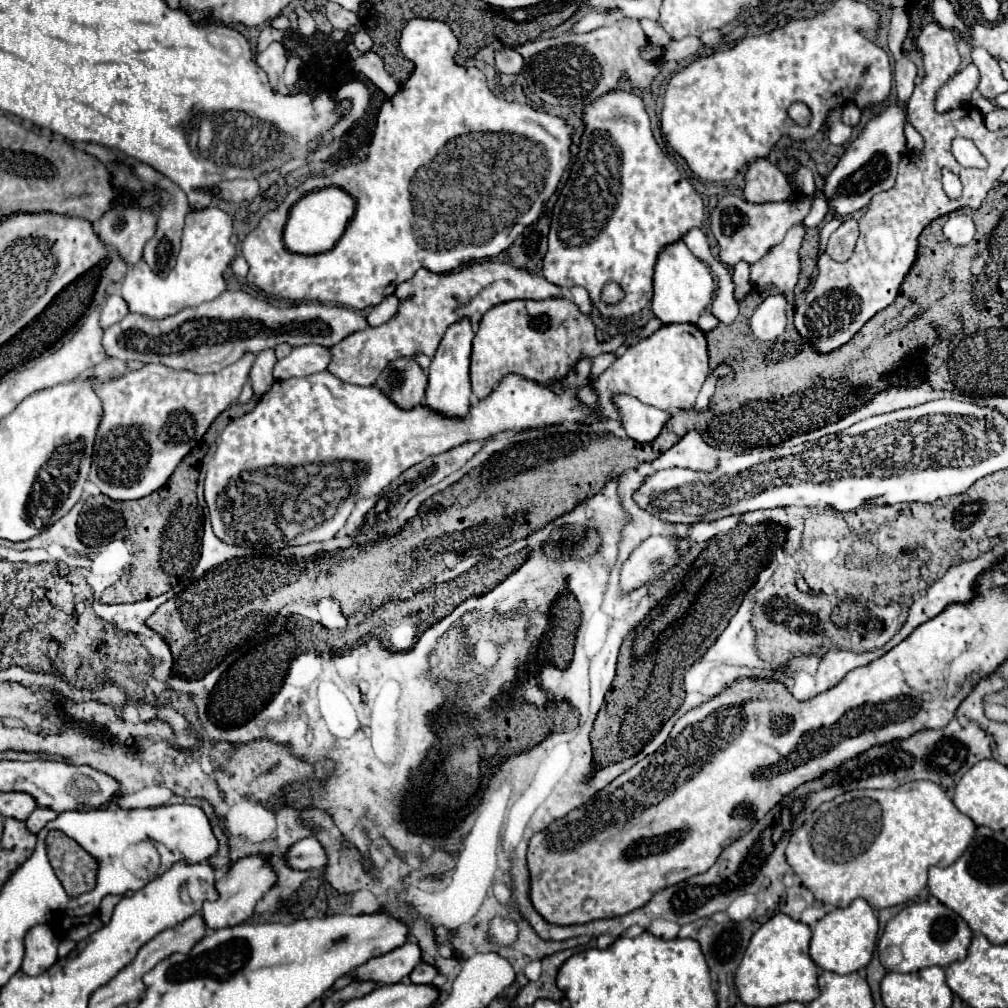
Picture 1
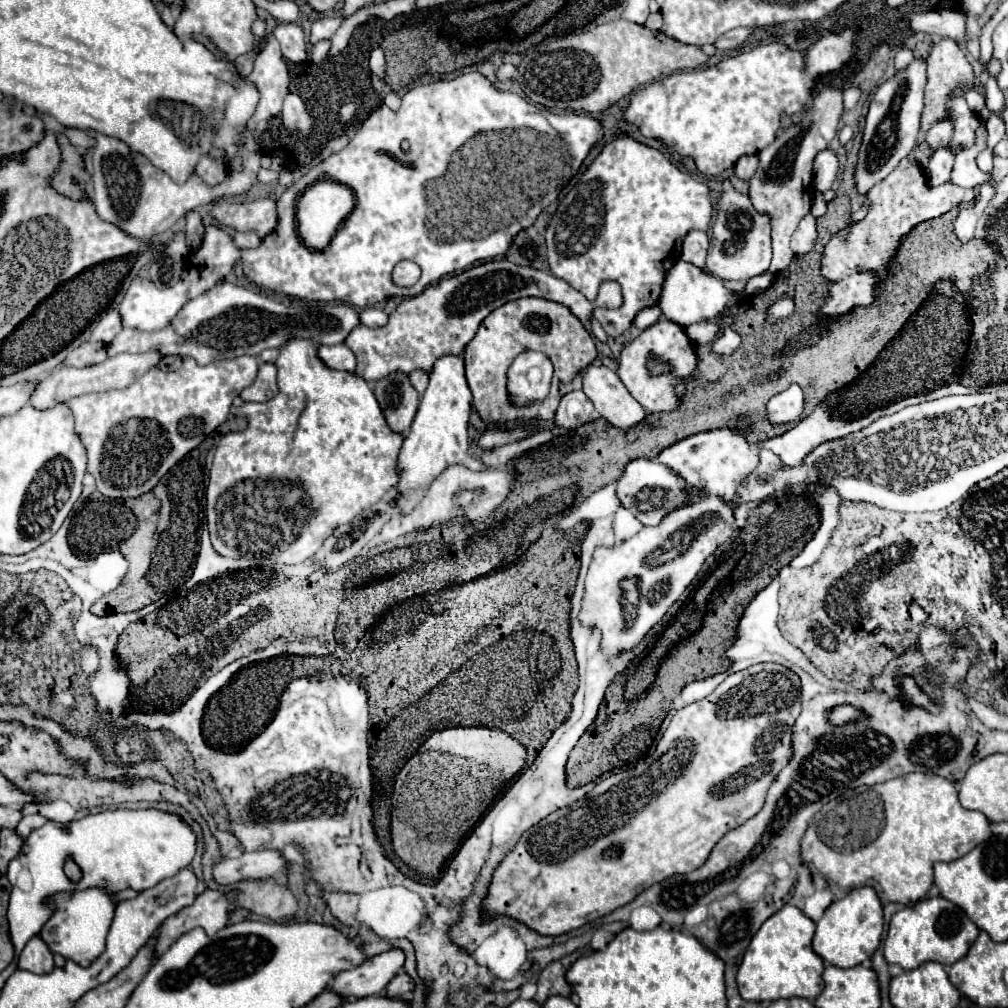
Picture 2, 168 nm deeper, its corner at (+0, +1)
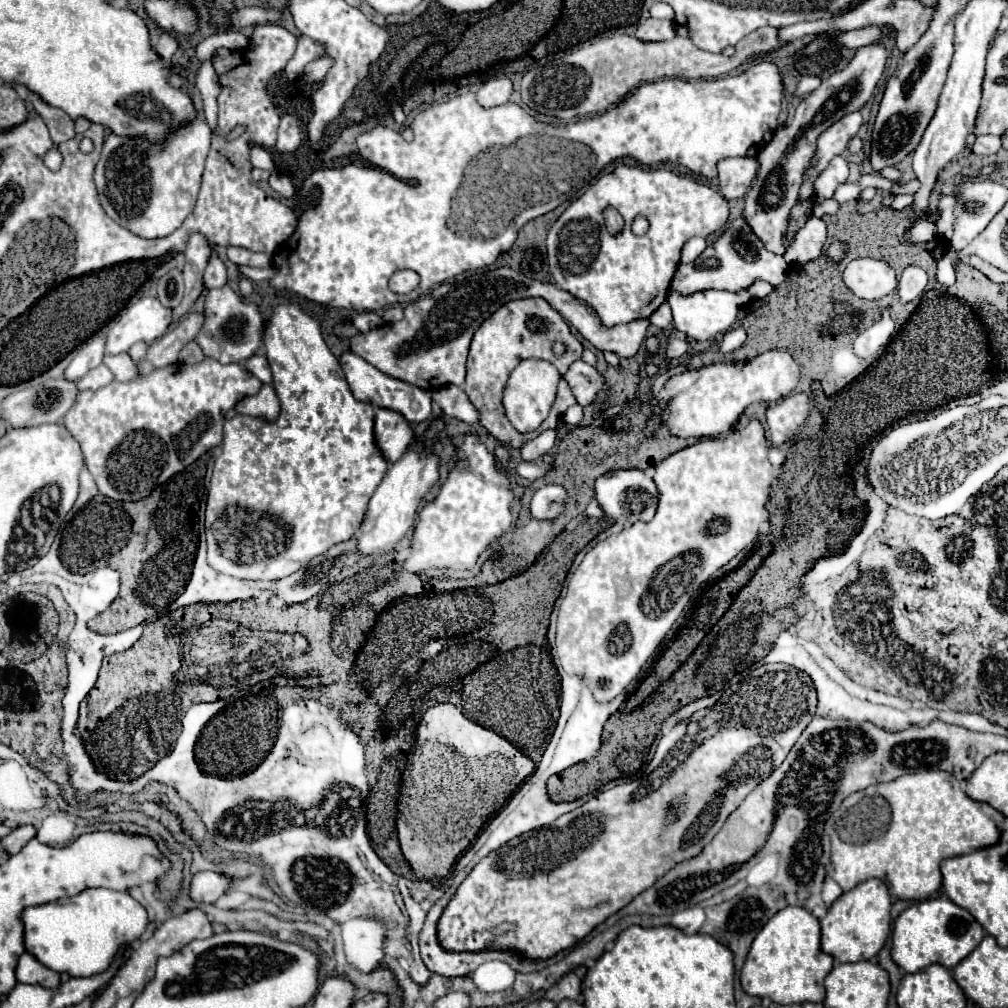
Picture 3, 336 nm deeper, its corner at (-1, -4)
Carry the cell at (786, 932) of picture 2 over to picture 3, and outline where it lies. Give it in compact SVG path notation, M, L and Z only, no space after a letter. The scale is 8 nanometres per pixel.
M786 906L774 914L758 932L740 972L746 994L770 998L776 1004L822 1002L826 996L824 978L832 970L834 958L820 950L820 922L800 906Z

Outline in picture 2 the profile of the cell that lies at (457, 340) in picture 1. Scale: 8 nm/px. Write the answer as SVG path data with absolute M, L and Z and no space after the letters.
M441 357L435 363L433 373L429 375L429 387L423 393L423 399L419 403L417 415L411 423L409 433L405 435L399 459L397 459L397 471L399 481L395 485L395 499L401 501L401 515L409 515L415 505L423 499L429 485L437 479L437 475L455 463L467 465L471 471L487 471L489 467L483 465L483 461L471 459L467 455L467 423L469 423L469 411L471 411L471 391L465 381L465 367L463 357Z

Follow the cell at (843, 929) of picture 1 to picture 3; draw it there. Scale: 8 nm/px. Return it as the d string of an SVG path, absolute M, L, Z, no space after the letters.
M866 880L858 884L854 890L844 892L828 910L826 918L820 922L822 940L820 946L826 954L836 958L838 962L858 962L870 960L878 956L886 938L890 934L890 894L888 886L882 880Z

